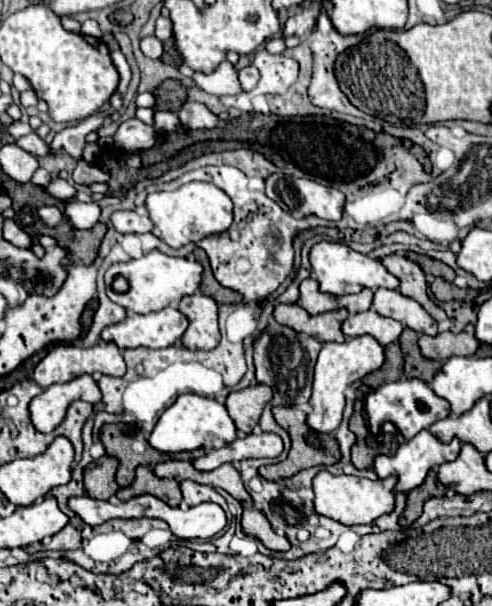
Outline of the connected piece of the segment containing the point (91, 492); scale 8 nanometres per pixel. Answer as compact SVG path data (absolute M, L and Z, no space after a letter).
M109 455L89 463L83 471L87 495L93 499L109 499L111 495L115 495L119 491L119 485L115 483L117 467L119 461Z

